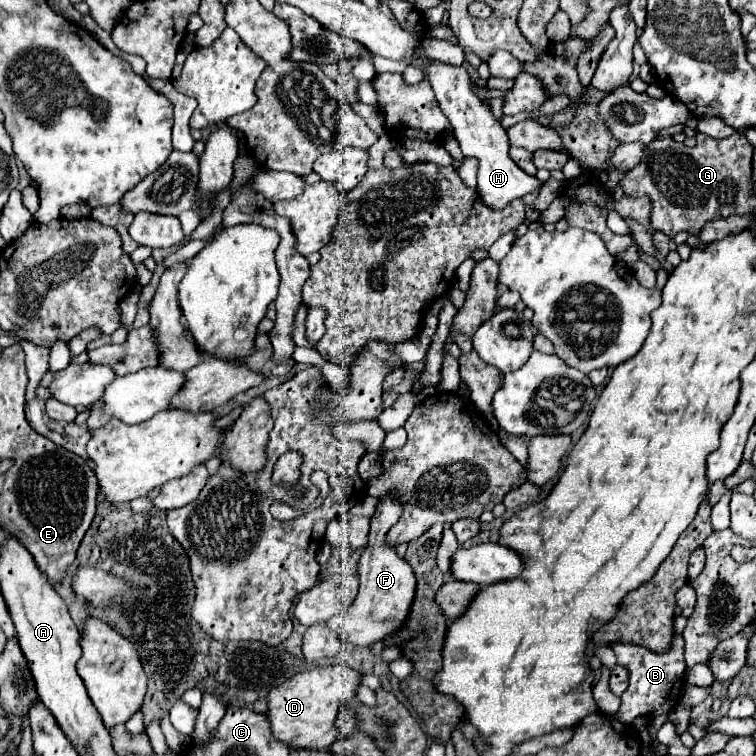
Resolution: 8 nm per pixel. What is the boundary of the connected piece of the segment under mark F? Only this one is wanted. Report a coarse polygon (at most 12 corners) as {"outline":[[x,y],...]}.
{"outline":[[380,496],[344,614],[348,642],[374,646],[408,620],[410,564],[384,540],[402,500]]}

